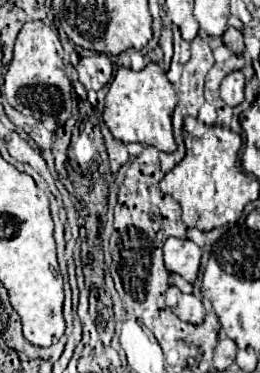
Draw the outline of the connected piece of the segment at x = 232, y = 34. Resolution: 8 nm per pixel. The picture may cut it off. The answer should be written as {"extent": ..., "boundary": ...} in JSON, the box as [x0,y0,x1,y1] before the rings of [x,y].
{"extent":[222,27,244,53],"boundary":[[[228,27],[228,29],[226,29],[226,33],[222,35],[222,41],[224,41],[224,45],[226,45],[230,51],[234,51],[234,53],[240,53],[240,51],[244,49],[244,37],[242,37],[242,33],[240,33],[238,29],[234,29],[234,27]]]}

